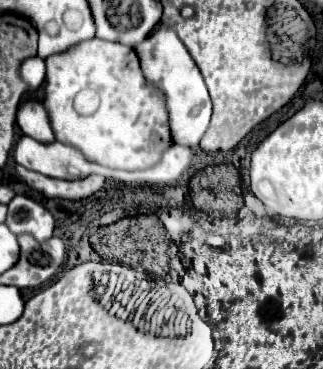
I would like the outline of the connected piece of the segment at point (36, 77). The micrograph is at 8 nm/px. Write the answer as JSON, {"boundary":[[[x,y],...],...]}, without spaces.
{"boundary":[[[31,56],[29,60],[23,60],[19,64],[19,76],[27,84],[27,92],[33,94],[43,84],[43,78],[45,78],[45,62],[39,56]]]}

